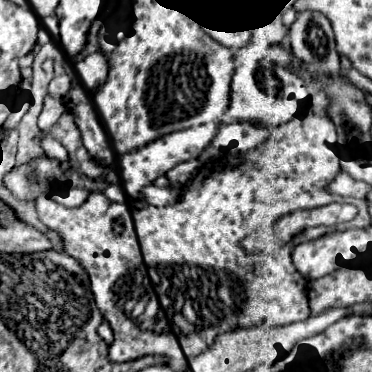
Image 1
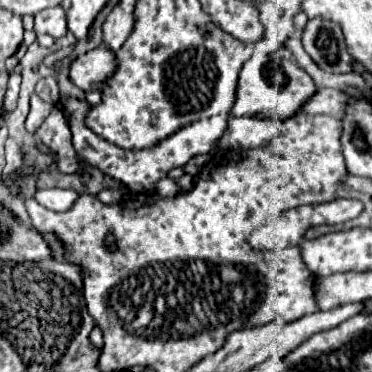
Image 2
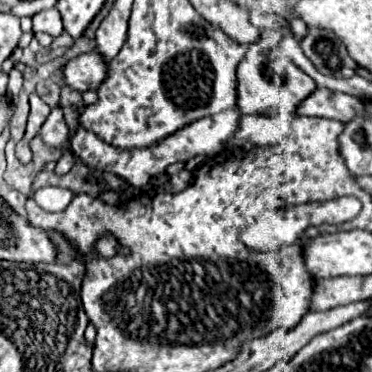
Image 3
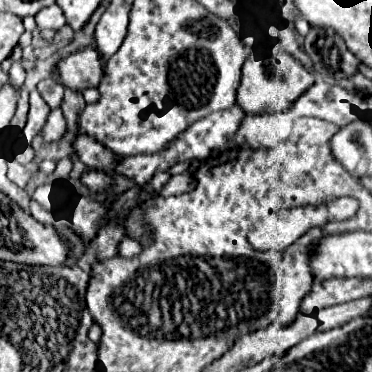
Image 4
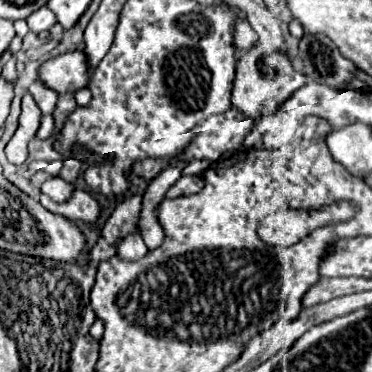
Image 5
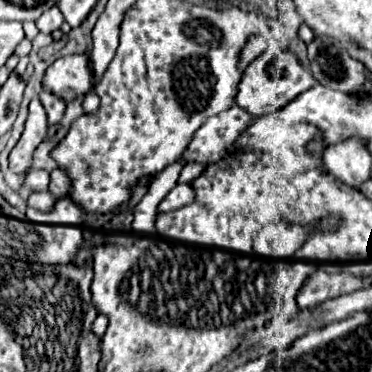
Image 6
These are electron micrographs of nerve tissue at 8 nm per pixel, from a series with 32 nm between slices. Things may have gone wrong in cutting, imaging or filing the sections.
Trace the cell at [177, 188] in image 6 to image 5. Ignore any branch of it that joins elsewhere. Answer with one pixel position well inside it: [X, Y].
[188, 186]

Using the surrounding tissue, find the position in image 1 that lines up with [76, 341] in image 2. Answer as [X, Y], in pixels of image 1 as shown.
[84, 333]

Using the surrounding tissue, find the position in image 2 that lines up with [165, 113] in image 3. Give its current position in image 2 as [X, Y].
[167, 115]

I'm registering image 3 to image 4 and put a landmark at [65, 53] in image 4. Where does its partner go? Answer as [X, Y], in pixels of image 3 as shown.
[63, 55]

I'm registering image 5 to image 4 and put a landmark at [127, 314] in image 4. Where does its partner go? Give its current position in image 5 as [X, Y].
[131, 312]

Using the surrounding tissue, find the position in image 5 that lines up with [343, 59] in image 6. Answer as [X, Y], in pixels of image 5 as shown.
[335, 58]

